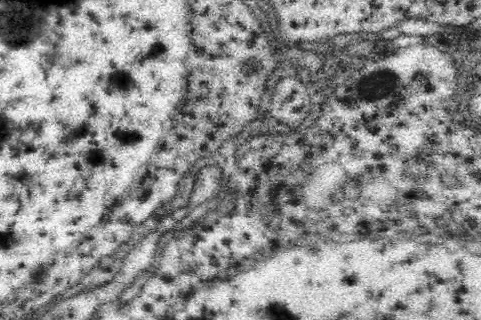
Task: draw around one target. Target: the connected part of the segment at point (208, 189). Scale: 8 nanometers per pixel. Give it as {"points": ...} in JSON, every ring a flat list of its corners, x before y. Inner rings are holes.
{"points":[[203,166,203,168,199,170,199,174,197,174,195,188,193,188,193,192,191,192,189,204,183,206,183,208,179,208,179,210,175,210,175,212,171,214,171,220,173,220,173,222,181,220,189,210,193,210,195,206,199,206,199,204,203,204,205,200,213,198,215,192,219,190,219,180,221,180,221,168,217,168,217,166]]}

